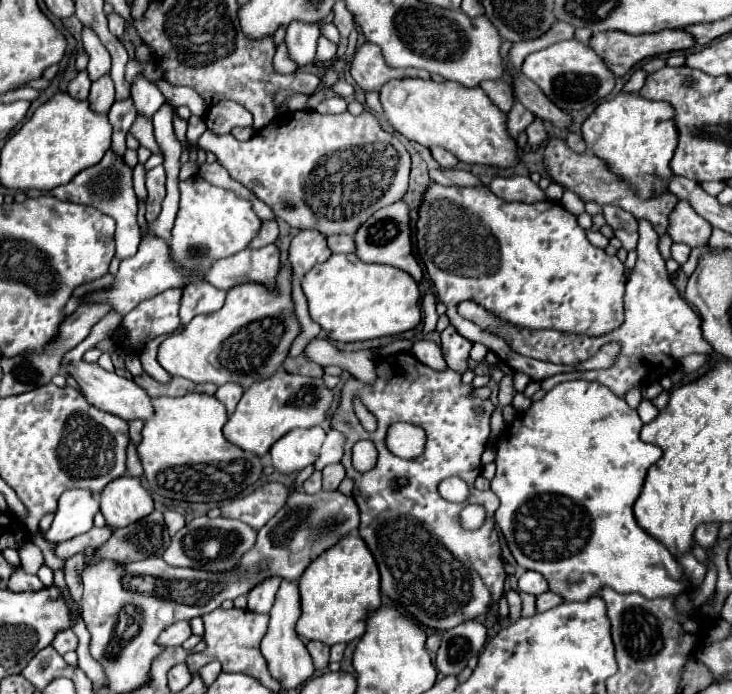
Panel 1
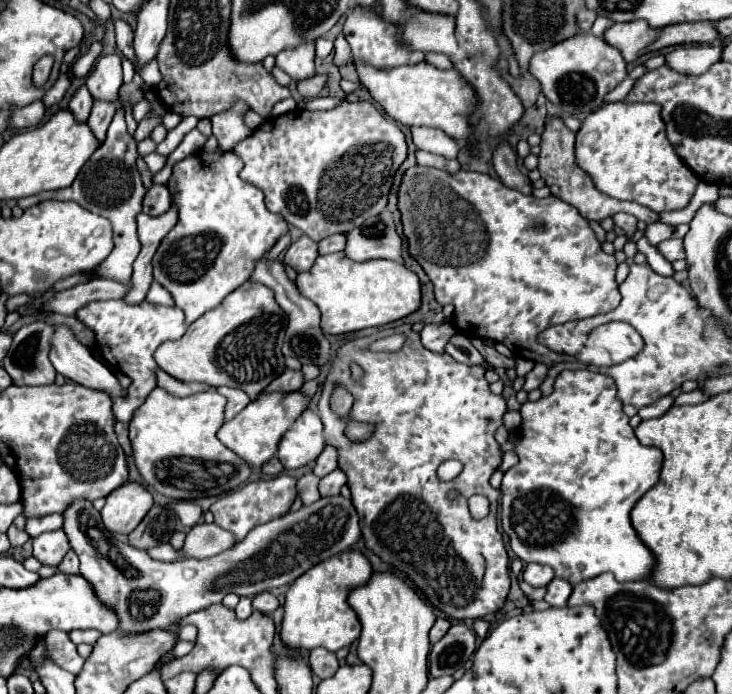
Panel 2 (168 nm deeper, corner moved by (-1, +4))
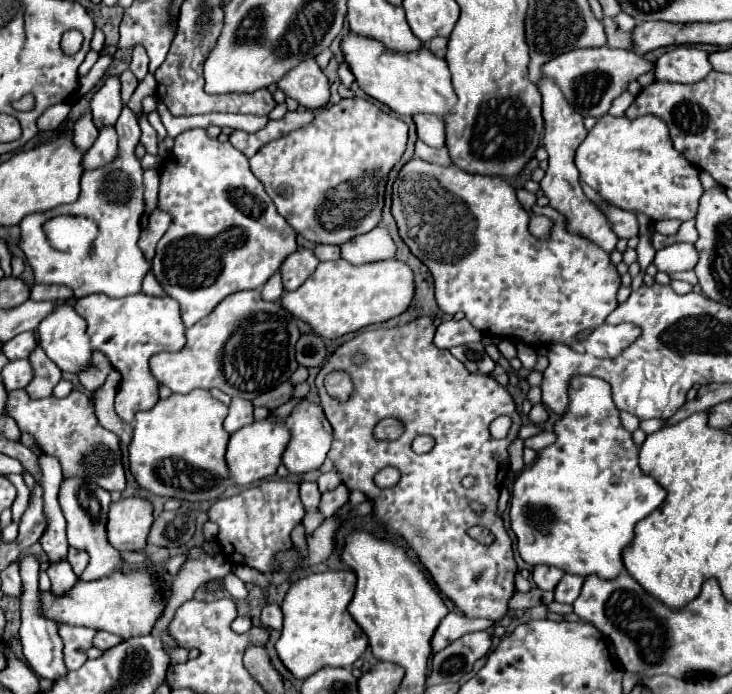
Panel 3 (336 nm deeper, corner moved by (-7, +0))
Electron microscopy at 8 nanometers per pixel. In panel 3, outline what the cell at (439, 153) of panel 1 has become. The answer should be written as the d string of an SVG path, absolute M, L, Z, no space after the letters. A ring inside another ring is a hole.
M418 114L414 118L416 128L418 128L418 138L426 142L432 148L442 148L446 146L446 126L444 120L428 114Z

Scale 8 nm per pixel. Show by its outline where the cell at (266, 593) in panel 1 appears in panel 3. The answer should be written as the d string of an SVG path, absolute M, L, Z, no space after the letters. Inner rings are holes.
M266 604L264 608L262 608L262 616L260 616L260 620L262 620L262 626L264 628L270 628L270 630L282 630L282 610L280 610L280 606L278 604Z

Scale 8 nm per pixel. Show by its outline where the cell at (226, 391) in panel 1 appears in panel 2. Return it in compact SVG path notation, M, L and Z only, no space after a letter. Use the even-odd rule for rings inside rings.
M222 386L222 388L218 388L218 392L222 396L226 396L226 400L228 400L228 404L226 404L226 420L232 420L240 410L244 410L250 404L250 398L242 390Z

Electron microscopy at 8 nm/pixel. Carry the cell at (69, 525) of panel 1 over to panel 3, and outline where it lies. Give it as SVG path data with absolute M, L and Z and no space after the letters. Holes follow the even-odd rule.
M64 558L64 560L56 560L56 562L50 562L50 566L48 566L48 576L50 576L50 580L52 580L52 592L54 594L64 594L64 592L68 592L72 586L74 586L74 582L78 580L76 578L76 574L72 572L72 566L70 566L70 562Z

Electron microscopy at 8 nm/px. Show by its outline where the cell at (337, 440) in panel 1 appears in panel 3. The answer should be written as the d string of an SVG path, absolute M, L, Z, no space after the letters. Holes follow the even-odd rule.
M330 470L330 472L324 472L320 478L318 478L318 486L320 486L320 492L326 492L326 490L332 490L340 484L340 474L336 470Z

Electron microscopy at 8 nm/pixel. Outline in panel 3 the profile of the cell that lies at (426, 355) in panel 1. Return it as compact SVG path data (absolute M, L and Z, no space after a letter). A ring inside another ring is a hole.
M466 318L442 322L436 328L436 336L434 336L434 344L442 350L460 346L460 344L468 344L468 342L478 342L478 340L482 340L480 330L476 330Z

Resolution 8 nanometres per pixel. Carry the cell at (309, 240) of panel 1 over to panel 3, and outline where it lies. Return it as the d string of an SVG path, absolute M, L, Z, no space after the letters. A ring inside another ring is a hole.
M310 248L296 250L294 254L290 254L280 266L284 288L296 290L298 286L302 286L304 280L316 270L316 266L318 266L318 258L316 258L314 250L310 250Z

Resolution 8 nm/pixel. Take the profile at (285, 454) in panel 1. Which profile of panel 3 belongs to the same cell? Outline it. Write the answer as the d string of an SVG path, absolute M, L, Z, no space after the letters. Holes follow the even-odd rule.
M304 400L294 408L294 412L288 416L286 424L288 424L288 430L292 434L292 438L288 442L288 448L282 454L282 462L288 468L288 472L304 474L304 472L310 472L310 470L318 470L322 466L322 462L326 460L326 454L328 454L332 438L334 438L332 436L332 426L324 416L322 406L316 406L308 400Z

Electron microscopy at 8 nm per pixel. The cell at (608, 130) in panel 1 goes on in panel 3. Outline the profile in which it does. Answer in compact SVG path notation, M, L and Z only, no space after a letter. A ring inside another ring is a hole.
M610 114L602 116L578 146L576 168L580 180L604 200L624 210L642 212L652 222L666 218L678 218L684 222L694 218L698 200L704 194L698 170L674 150L664 120L652 114L634 120Z

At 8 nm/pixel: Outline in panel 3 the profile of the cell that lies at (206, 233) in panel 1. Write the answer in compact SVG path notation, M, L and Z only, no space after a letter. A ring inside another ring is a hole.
M192 128L176 136L172 154L160 166L158 208L168 210L172 224L156 246L152 272L164 292L180 302L186 328L206 318L226 296L238 290L262 288L284 258L296 252L296 230L278 214L264 184L250 172L248 158L230 142L208 138L202 128Z

